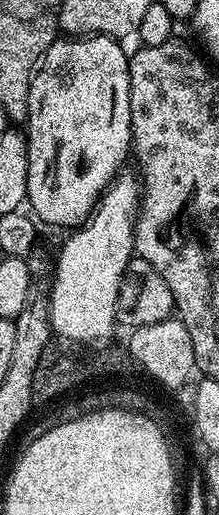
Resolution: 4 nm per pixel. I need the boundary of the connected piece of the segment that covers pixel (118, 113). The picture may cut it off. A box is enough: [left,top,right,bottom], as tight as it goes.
[25,35,132,229]

